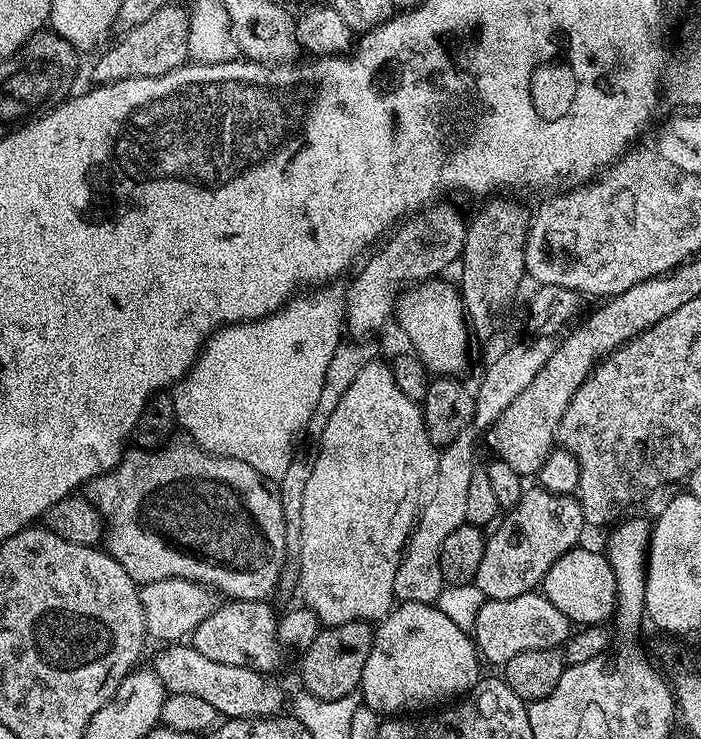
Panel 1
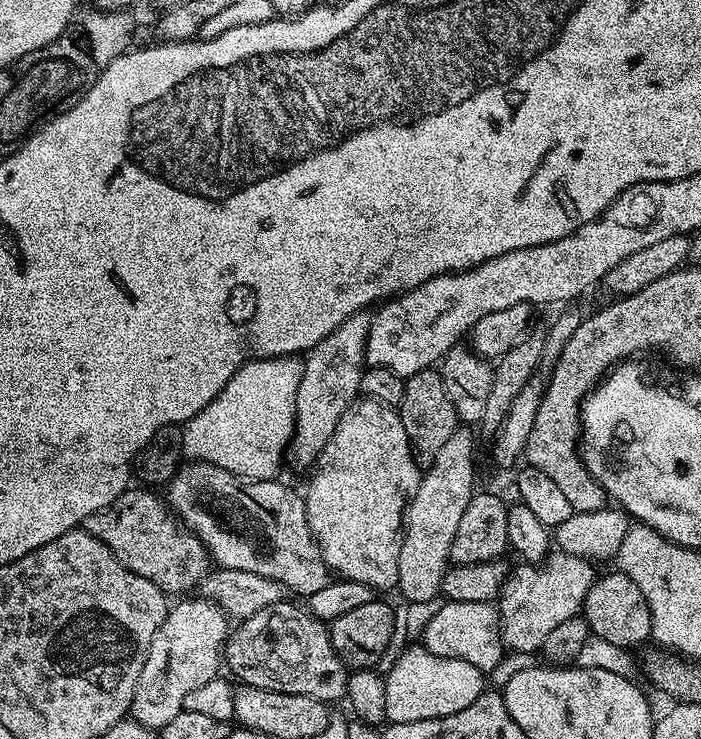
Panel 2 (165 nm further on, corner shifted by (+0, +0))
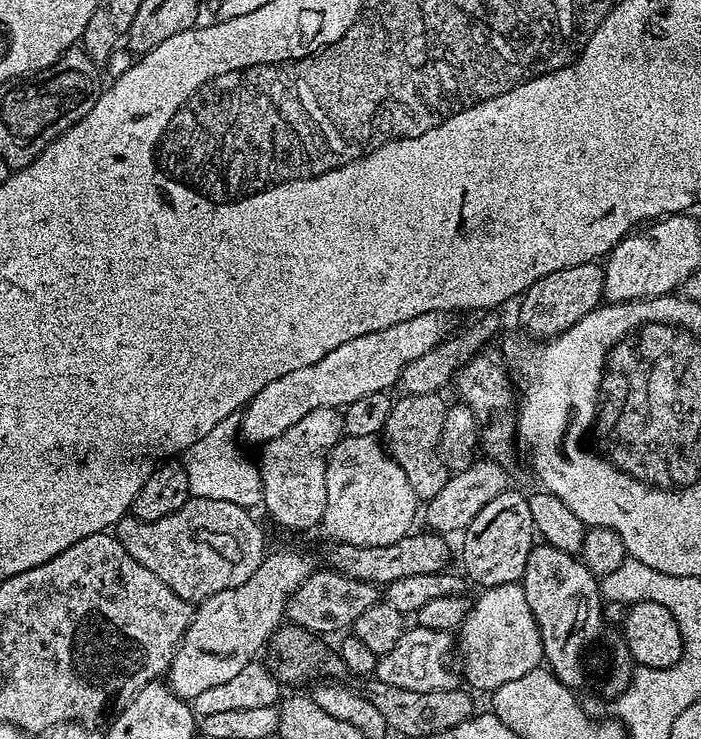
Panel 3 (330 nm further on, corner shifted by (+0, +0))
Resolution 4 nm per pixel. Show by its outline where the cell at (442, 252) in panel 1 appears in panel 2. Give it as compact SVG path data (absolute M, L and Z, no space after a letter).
M367 311L356 312L346 318L338 330L326 334L326 338L322 338L322 342L318 342L318 346L303 357L302 382L298 382L296 395L296 425L286 453L287 467L311 469L326 442L330 442L330 434L334 434L334 426L342 414L346 414L348 407L356 403L366 367L364 355L371 324L372 316Z

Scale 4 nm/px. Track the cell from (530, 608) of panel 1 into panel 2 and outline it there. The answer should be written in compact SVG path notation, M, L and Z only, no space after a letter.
M444 602L438 614L425 626L422 644L430 654L459 658L470 662L470 666L478 666L480 672L491 674L506 653L497 605L492 602Z

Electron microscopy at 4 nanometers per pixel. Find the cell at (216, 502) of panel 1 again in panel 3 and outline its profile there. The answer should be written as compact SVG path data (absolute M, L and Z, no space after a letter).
M413 530L408 535L398 538L390 546L350 546L349 544L329 543L328 549L324 552L324 560L329 569L333 572L341 572L350 578L358 578L362 582L370 582L377 586L387 586L390 582L398 582L398 578L411 578L414 574L434 574L445 571L448 564L448 544L443 535L431 530Z

